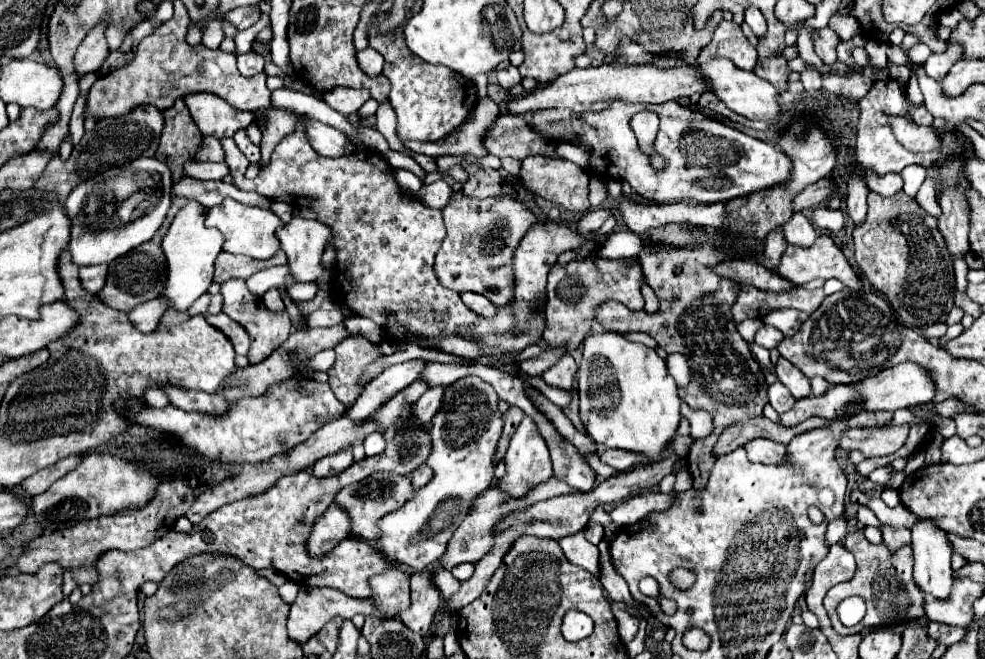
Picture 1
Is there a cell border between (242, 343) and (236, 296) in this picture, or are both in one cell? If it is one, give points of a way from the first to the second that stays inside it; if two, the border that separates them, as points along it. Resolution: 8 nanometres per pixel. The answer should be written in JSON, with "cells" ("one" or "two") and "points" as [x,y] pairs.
{"cells":"two","points":[[223,310],[223,313],[226,313],[231,319],[243,325],[251,336],[251,350],[246,356]]}

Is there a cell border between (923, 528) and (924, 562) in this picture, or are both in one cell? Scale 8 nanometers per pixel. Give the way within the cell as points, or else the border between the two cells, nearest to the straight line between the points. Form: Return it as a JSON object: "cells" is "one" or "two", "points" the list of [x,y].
{"cells":"one","points":[[923,545]]}

